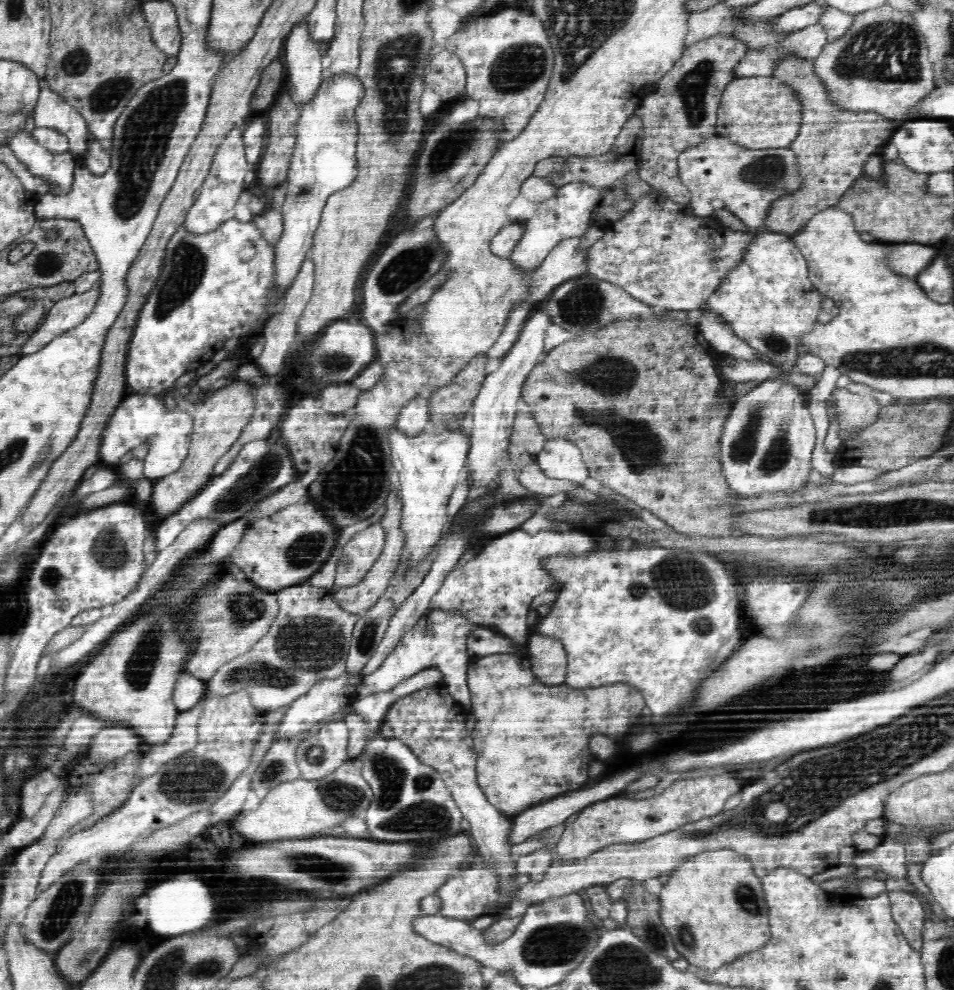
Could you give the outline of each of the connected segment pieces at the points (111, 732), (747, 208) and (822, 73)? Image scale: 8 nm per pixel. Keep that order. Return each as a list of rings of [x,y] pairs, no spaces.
[[[112,726],[112,728],[104,728],[102,732],[98,732],[92,742],[90,742],[90,760],[92,762],[100,762],[100,760],[118,760],[118,756],[138,748],[140,738],[134,734],[132,728],[126,726]]]
[[[719,135],[706,136],[702,144],[686,148],[678,157],[678,179],[691,194],[689,202],[696,216],[712,214],[713,200],[721,200],[748,228],[757,233],[766,231],[764,220],[771,205],[784,193],[798,188],[798,159],[790,147],[752,149]]]
[[[884,5],[860,12],[854,15],[854,22],[838,40],[827,41],[824,47],[822,53],[814,58],[814,75],[822,79],[826,98],[834,106],[844,107],[847,111],[872,111],[895,122],[906,120],[906,116],[910,116],[912,110],[936,88],[936,76],[932,62],[928,60],[926,41],[912,14],[905,10]]]

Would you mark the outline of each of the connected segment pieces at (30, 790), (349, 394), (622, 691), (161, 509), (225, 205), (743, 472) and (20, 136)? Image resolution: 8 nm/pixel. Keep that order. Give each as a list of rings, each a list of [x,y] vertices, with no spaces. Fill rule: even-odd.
[[[40,772],[38,776],[25,780],[20,786],[20,806],[21,812],[19,817],[32,820],[36,816],[36,812],[44,806],[46,796],[56,790],[58,786],[58,778],[50,772]]]
[[[343,381],[339,384],[324,386],[321,390],[321,408],[331,414],[344,414],[355,404],[364,392],[358,390],[358,386],[353,381]]]
[[[522,653],[473,657],[470,669],[467,681],[471,692],[469,712],[476,718],[471,733],[477,753],[477,781],[489,803],[510,819],[538,803],[585,786],[588,782],[586,770],[590,766],[588,738],[592,738],[592,734],[604,734],[618,740],[620,736],[628,734],[634,724],[638,724],[644,708],[642,694],[626,683],[581,689],[572,688],[565,682],[559,685],[544,684],[533,675],[527,655]]]
[[[234,382],[224,389],[218,389],[201,404],[191,404],[183,397],[178,402],[178,407],[189,413],[194,421],[193,433],[189,444],[189,454],[184,460],[184,464],[178,468],[178,472],[173,472],[154,482],[150,506],[151,511],[156,514],[156,518],[168,518],[174,512],[178,512],[178,508],[182,508],[182,504],[186,504],[211,480],[222,456],[232,448],[232,444],[238,440],[254,415],[255,392],[256,388],[252,388],[252,382],[251,384]]]
[[[241,123],[223,137],[222,144],[219,145],[213,158],[208,176],[200,189],[200,195],[195,199],[192,208],[188,210],[184,225],[189,232],[197,234],[212,232],[224,220],[234,217],[237,200],[245,190],[244,178],[246,178],[246,170],[248,170],[243,129],[244,124]]]
[[[770,379],[737,399],[721,434],[722,472],[735,494],[752,498],[780,492],[790,497],[805,488],[817,441],[807,395],[782,379]]]
[[[25,130],[12,134],[10,149],[14,155],[30,169],[30,173],[51,184],[54,195],[62,195],[72,190],[73,174],[77,158],[70,154],[53,153],[43,148],[36,139],[27,135]]]

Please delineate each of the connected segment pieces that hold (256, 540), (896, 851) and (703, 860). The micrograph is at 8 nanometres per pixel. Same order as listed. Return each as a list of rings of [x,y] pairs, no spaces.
[[[289,504],[286,508],[272,514],[272,516],[253,520],[248,530],[244,532],[241,541],[230,553],[232,562],[242,569],[245,579],[258,584],[262,588],[270,588],[272,592],[299,583],[308,579],[326,562],[332,552],[339,532],[334,522],[314,504]]]
[[[886,839],[880,846],[872,850],[857,849],[855,858],[850,866],[855,868],[872,868],[887,875],[886,891],[904,891],[911,893],[907,883],[908,865],[905,861],[906,850],[904,843],[898,839]]]
[[[720,848],[700,852],[682,862],[678,869],[673,870],[669,882],[659,895],[660,918],[679,956],[686,958],[691,968],[697,966],[705,969],[705,972],[714,972],[716,968],[730,964],[730,960],[736,960],[746,952],[762,949],[770,943],[770,918],[762,882],[754,875],[754,865],[748,856],[742,856],[730,848]]]

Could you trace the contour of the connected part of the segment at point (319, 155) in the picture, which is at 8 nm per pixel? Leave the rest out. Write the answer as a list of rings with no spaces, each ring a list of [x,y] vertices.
[[[340,72],[336,74],[336,76],[330,76],[330,78],[325,78],[322,80],[322,84],[318,86],[318,92],[311,97],[311,100],[308,100],[306,104],[300,108],[300,116],[298,118],[298,128],[297,128],[297,141],[295,144],[294,154],[290,163],[289,171],[287,172],[287,180],[286,180],[286,199],[283,201],[281,205],[281,215],[283,216],[283,233],[281,234],[280,240],[276,244],[276,252],[274,253],[274,261],[276,262],[276,283],[277,286],[273,288],[273,298],[269,300],[270,303],[274,302],[274,300],[278,300],[282,298],[287,290],[287,288],[292,284],[294,277],[297,272],[300,270],[301,264],[306,260],[306,258],[310,255],[310,250],[314,233],[317,231],[319,222],[320,222],[320,214],[322,214],[324,204],[326,204],[326,200],[328,200],[328,196],[330,194],[335,194],[338,190],[343,190],[344,188],[348,188],[350,183],[356,178],[356,122],[354,122],[354,110],[356,110],[356,106],[360,104],[360,98],[364,96],[364,85],[361,80],[358,80],[358,77],[354,75],[354,73],[348,72]]]

